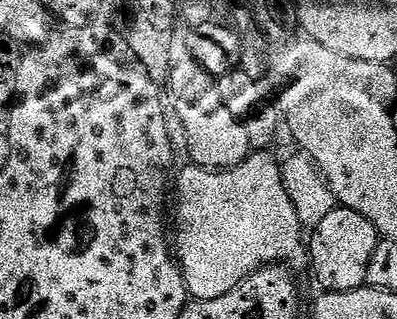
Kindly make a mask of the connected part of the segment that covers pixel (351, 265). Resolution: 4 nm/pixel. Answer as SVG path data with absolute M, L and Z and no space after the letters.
M337 205L325 219L310 232L309 259L315 270L315 279L324 292L352 291L364 286L369 273L369 261L373 261L373 249L377 249L381 236L379 230L361 213Z

